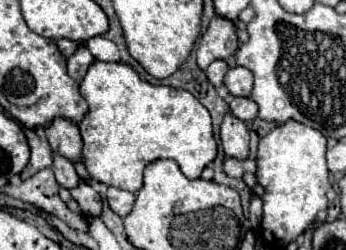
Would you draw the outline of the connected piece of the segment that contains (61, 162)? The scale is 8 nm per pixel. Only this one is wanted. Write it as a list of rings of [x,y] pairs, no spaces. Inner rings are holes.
[[[54,153],[52,171],[54,171],[54,175],[56,175],[56,181],[58,181],[62,187],[66,187],[66,189],[76,187],[78,181],[80,181],[80,177],[78,177],[76,171],[74,171],[74,163],[70,163],[66,157],[56,155],[56,153]]]

